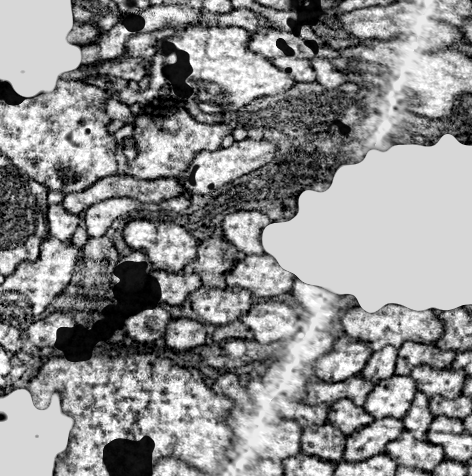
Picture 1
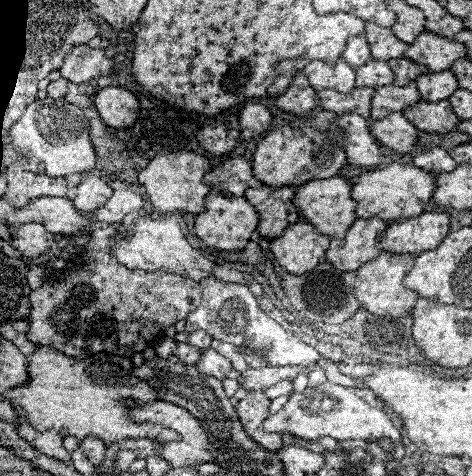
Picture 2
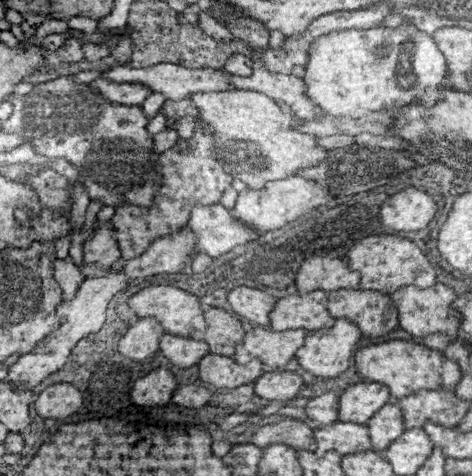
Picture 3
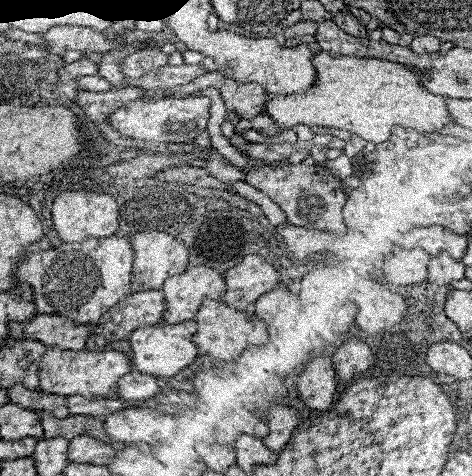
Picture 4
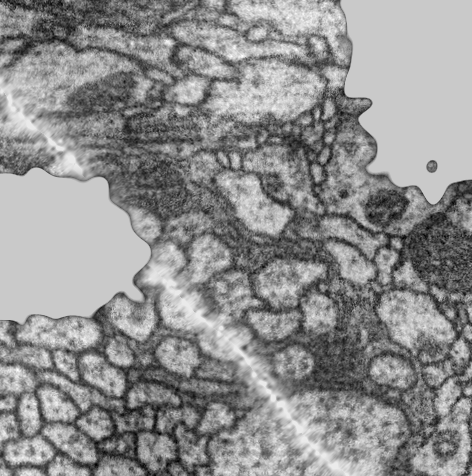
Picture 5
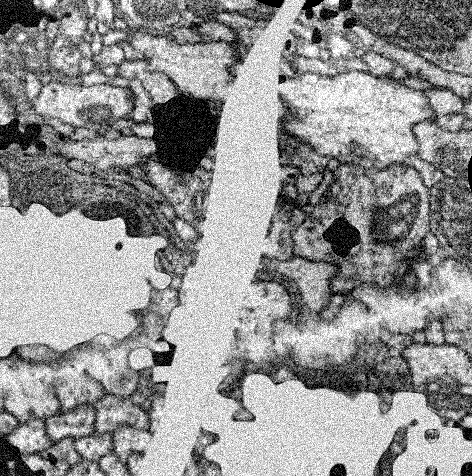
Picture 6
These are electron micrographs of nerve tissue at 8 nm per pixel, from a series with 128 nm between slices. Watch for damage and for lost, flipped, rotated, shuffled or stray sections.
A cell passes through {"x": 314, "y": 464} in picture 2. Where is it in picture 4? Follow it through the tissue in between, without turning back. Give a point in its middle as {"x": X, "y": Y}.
{"x": 170, "y": 77}

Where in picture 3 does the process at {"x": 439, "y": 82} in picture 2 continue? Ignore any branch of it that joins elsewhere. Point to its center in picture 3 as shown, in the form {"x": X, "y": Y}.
{"x": 366, "y": 467}

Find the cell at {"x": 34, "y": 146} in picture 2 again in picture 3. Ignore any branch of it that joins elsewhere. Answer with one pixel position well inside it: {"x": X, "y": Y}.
{"x": 85, "y": 315}

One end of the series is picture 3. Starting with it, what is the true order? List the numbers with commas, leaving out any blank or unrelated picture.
3, 1, 5, 4, 6, 2

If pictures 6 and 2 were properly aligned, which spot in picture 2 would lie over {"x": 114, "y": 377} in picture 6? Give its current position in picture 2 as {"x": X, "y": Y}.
{"x": 348, "y": 135}

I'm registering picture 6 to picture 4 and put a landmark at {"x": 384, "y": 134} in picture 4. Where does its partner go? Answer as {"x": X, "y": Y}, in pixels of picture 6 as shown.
{"x": 337, "y": 160}

